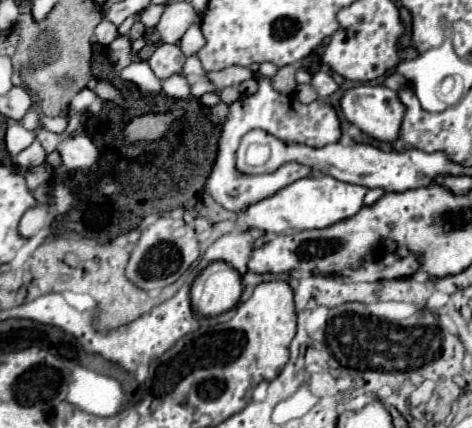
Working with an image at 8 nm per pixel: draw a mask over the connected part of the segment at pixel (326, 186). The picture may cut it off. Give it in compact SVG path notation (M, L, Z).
M315 175L299 179L283 189L279 189L275 195L265 197L253 205L247 207L247 211L239 213L239 221L247 223L249 227L267 231L267 233L295 233L305 229L323 229L337 221L353 217L363 207L363 197L367 189L361 185L341 183L329 175Z

